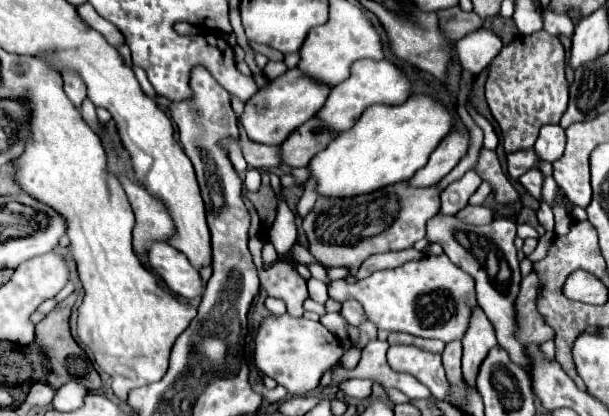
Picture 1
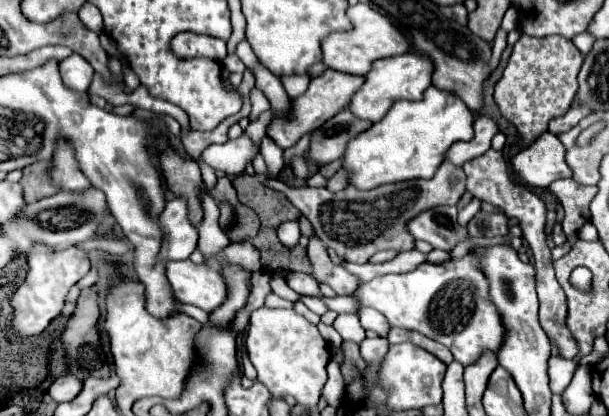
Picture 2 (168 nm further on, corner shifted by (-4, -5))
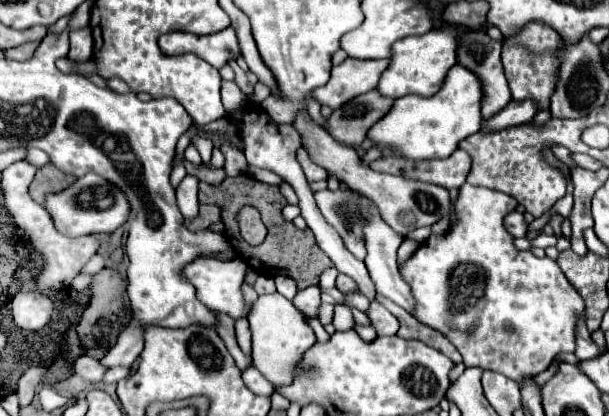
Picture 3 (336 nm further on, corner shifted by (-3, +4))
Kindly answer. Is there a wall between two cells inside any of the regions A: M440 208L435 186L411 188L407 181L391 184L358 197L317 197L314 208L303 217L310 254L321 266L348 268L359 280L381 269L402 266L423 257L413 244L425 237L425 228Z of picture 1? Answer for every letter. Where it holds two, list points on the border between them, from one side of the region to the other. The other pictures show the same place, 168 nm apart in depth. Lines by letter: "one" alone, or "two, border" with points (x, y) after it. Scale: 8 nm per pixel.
A: two, border (412, 248), (370, 255), (357, 269), (357, 275)

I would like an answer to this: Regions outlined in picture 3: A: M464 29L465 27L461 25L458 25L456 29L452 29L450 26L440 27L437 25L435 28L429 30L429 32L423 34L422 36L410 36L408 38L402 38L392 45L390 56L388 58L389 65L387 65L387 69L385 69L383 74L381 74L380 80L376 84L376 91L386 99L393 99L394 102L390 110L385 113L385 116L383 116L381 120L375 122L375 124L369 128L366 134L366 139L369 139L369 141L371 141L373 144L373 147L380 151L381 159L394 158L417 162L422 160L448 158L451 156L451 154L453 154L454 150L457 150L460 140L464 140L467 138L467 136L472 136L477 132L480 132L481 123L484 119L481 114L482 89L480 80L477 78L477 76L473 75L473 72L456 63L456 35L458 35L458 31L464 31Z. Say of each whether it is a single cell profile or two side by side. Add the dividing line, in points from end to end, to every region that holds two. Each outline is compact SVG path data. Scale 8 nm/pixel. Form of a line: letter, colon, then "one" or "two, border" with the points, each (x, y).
A: two, border (455, 62), (446, 72), (440, 87), (434, 93), (428, 96), (413, 93), (393, 100)

